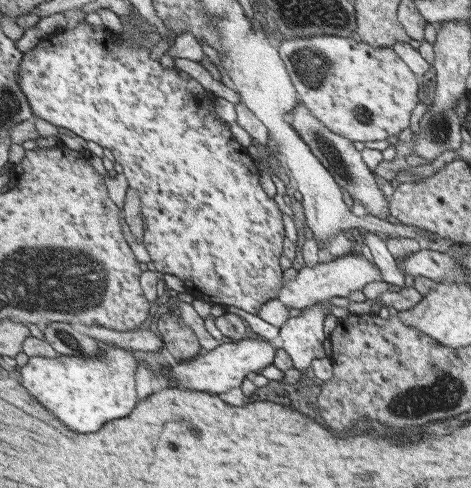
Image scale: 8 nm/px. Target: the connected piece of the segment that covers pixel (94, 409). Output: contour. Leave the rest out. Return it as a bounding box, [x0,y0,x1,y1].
[18,342,139,432]

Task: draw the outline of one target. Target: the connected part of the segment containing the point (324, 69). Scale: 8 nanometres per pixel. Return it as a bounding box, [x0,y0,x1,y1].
[278,36,417,145]

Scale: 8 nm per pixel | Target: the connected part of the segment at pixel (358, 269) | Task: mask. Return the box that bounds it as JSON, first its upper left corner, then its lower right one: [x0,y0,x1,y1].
[278,253,383,310]

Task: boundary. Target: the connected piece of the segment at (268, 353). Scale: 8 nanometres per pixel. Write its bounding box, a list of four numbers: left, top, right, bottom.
[161,336,279,394]

